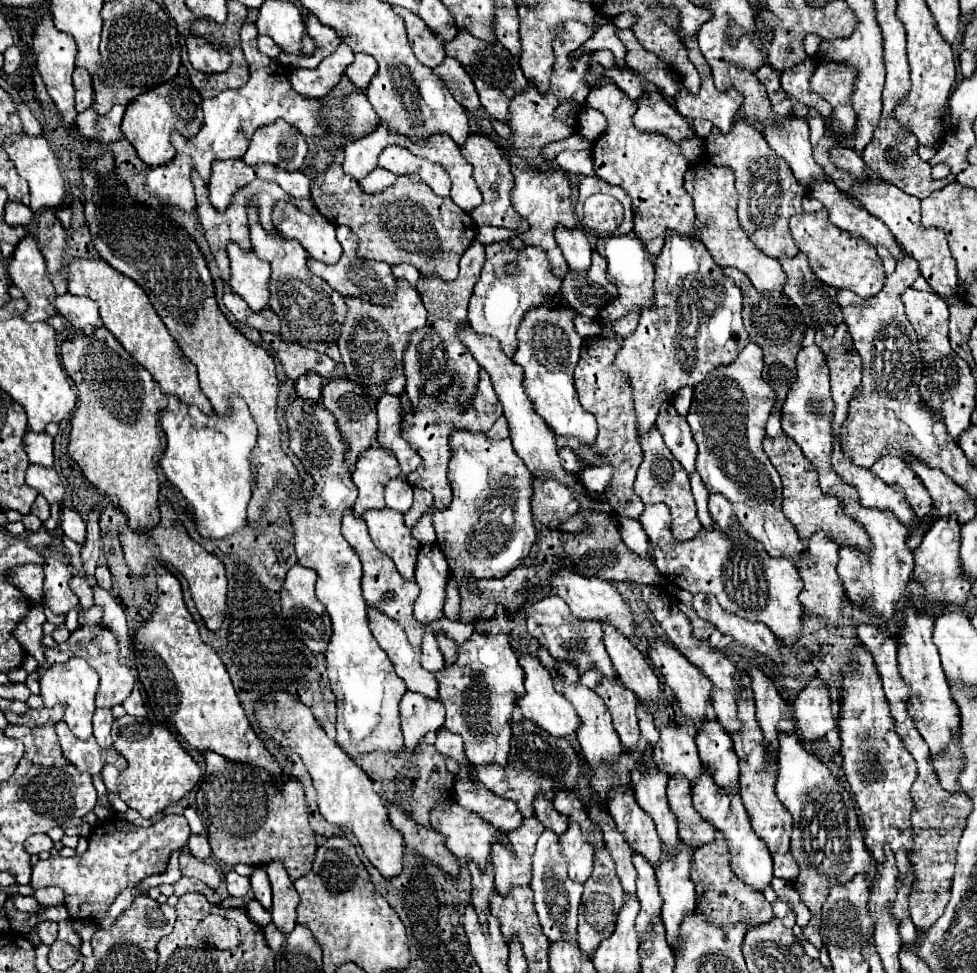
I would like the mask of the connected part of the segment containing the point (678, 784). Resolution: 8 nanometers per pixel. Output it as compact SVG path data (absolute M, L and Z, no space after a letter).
M669 779L667 785L669 807L679 823L679 839L687 845L707 845L715 841L715 831L711 823L705 823L695 811L691 801L691 789L685 779Z

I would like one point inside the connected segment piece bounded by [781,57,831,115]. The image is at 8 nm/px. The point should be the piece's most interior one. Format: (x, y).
(796, 83)

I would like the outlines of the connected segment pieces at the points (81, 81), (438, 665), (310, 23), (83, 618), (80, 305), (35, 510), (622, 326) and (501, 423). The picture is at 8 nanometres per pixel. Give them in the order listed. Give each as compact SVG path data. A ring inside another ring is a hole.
M81 67L75 69L73 73L73 85L75 85L75 103L77 103L77 111L85 111L93 105L95 101L95 91L93 91L93 81L89 77L89 73Z
M427 631L421 645L421 664L428 671L437 672L444 667L444 658L434 634Z
M309 13L309 19L307 19L307 33L309 33L309 37L315 43L315 53L311 57L301 57L301 59L293 59L291 55L281 53L277 59L283 65L291 65L291 67L297 67L297 69L299 67L303 67L303 69L317 69L317 65L327 55L331 55L337 49L337 45L341 43L341 39L337 37L337 33L331 27L321 25L319 19L313 13Z
M93 605L91 609L79 611L79 623L81 625L99 625L101 623L101 607Z
M65 293L65 295L57 297L53 305L79 331L89 333L101 325L97 305L87 297L75 297L71 293Z
M39 495L39 497L35 499L33 507L31 507L31 513L33 513L33 515L37 515L41 521L47 521L47 519L49 519L49 515L51 515L51 507L49 507L49 503Z
M629 315L629 319L623 319L621 323L617 323L615 331L621 333L623 337L629 335L629 331L635 331L635 327L637 327L637 319L639 319L639 315Z
M505 417L497 419L495 425L485 435L487 435L487 439L505 439L505 437L509 437L509 427L505 423Z

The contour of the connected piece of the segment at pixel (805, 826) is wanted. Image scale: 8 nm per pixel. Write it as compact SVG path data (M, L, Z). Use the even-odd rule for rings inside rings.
M781 735L777 753L777 783L775 791L783 807L793 815L791 855L799 863L799 877L793 889L811 911L811 921L803 927L803 937L821 949L821 905L829 893L829 887L847 883L859 873L869 875L873 867L871 853L863 843L863 833L857 821L857 811L851 793L839 785L829 769L811 753L807 753L797 735Z

